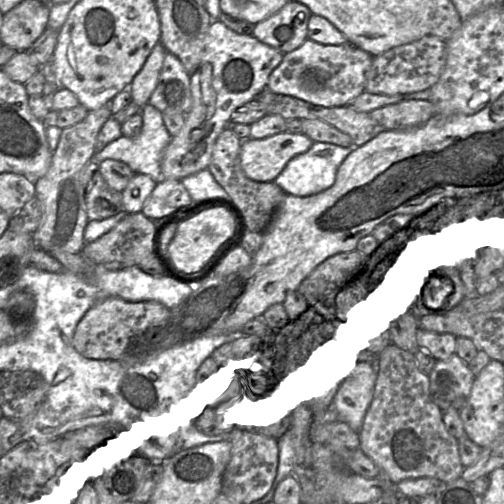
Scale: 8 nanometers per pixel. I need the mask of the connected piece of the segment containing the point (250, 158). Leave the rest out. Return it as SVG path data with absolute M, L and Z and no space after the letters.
M281 132L266 138L242 140L240 162L245 175L258 182L272 182L294 157L314 143L304 133Z

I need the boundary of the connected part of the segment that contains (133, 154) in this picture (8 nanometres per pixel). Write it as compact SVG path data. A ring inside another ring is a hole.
M147 103L141 108L140 113L143 117L143 125L140 133L135 137L120 136L102 150L97 151L93 156L93 160L99 164L105 159L119 160L126 163L135 173L149 175L156 182L167 180L163 179L162 176L161 161L164 150L172 136L164 124L163 115L159 109Z

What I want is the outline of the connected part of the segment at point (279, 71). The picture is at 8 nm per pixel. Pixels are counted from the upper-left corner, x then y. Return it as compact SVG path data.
M307 38L299 48L284 54L281 63L269 75L267 88L318 106L345 106L365 92L372 61L372 55L350 43L325 45Z

